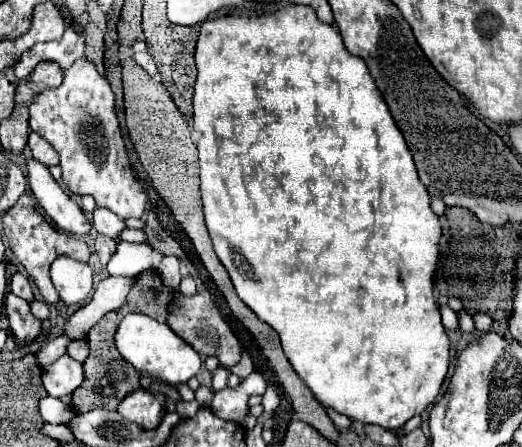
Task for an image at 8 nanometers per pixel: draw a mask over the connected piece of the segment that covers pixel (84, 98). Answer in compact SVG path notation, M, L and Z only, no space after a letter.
M85 57L77 59L65 71L63 83L57 89L43 91L33 99L33 103L29 105L29 115L31 115L29 117L31 131L45 137L59 153L59 159L61 159L59 165L63 169L61 179L69 187L71 193L91 195L99 207L107 207L109 211L113 211L121 219L143 215L149 199L141 184L133 177L133 169L129 165L129 157L125 151L125 143L123 143L115 113L115 95L111 91L109 81L97 73L97 69L95 69L95 65L91 65L91 61L87 61Z

